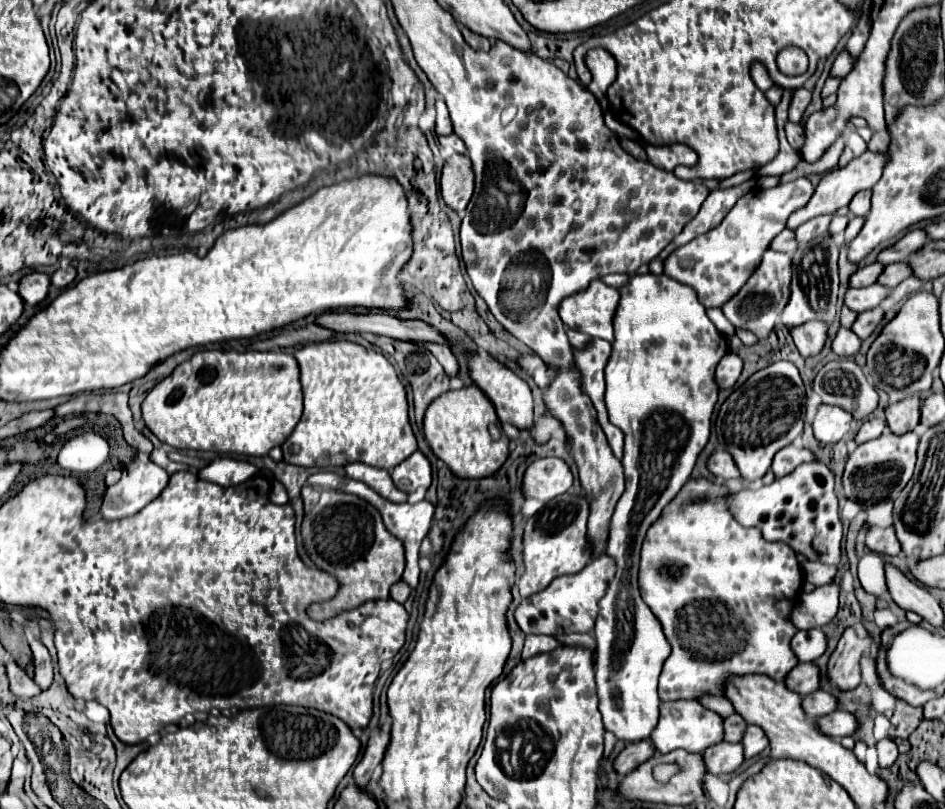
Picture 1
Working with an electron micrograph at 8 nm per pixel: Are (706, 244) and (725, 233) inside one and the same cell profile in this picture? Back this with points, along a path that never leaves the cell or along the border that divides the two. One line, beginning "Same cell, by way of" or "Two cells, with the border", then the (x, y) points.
Same cell, by way of (716, 242)

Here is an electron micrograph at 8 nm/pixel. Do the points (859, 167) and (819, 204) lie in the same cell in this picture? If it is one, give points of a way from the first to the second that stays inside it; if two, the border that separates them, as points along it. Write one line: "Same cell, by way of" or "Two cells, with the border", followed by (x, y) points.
Same cell, by way of (826, 205)

